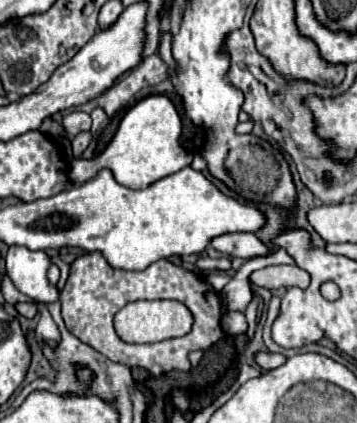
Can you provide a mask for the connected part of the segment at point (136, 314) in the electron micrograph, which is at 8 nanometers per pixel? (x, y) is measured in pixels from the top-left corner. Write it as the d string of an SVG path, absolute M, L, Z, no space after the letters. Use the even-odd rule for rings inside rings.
M133 301L115 315L115 331L127 343L157 343L171 337L181 337L191 331L193 317L179 301Z

